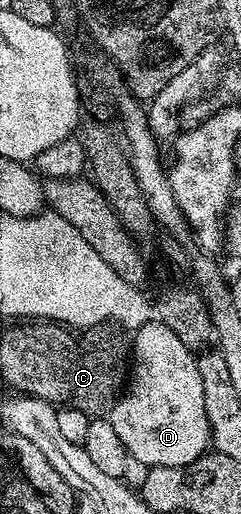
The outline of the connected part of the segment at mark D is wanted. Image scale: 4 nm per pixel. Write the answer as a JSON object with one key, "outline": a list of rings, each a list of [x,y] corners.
{"outline":[[[148,322],[141,325],[140,328],[134,329],[133,339],[139,344],[139,372],[135,372],[135,385],[131,387],[131,396],[127,396],[127,400],[123,400],[123,404],[119,404],[119,408],[115,408],[115,416],[110,420],[113,430],[117,430],[121,442],[125,442],[128,457],[132,461],[140,460],[143,466],[156,468],[157,466],[185,466],[191,464],[198,456],[202,456],[204,452],[208,451],[211,442],[209,418],[205,418],[205,390],[201,386],[201,374],[199,373],[199,361],[196,353],[187,348],[185,342],[181,342],[181,338],[177,338],[177,334],[173,334],[173,330],[169,330],[169,326],[158,322]]]}

